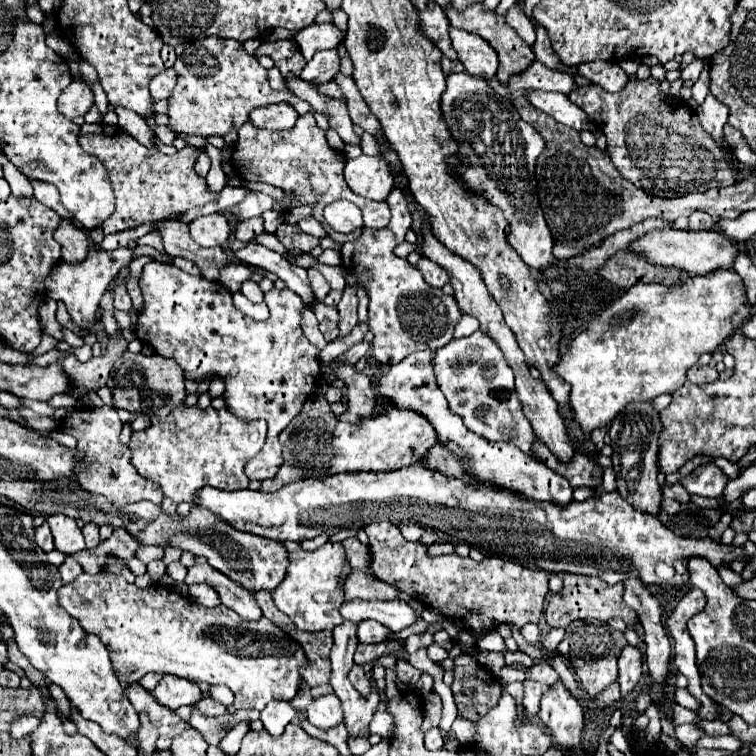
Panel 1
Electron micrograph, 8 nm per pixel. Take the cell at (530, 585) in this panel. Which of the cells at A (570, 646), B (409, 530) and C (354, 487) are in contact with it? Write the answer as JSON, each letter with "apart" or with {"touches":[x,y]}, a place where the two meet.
{"A":"apart","B":{"touches":[403,536]},"C":{"touches":[519,562]}}

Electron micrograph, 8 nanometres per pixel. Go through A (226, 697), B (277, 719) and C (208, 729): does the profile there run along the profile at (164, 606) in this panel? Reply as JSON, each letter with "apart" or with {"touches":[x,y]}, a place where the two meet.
{"A":{"touches":[227,688]},"B":{"touches":[274,700]},"C":{"touches":[249,708]}}

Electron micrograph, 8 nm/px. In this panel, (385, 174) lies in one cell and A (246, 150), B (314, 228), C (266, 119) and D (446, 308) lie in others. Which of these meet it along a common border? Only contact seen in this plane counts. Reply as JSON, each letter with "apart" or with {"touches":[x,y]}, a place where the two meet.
{"A":{"touches":[355,192]},"B":"apart","C":"apart","D":{"touches":[389,193]}}

